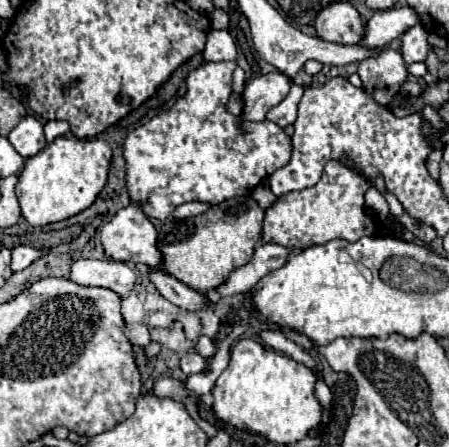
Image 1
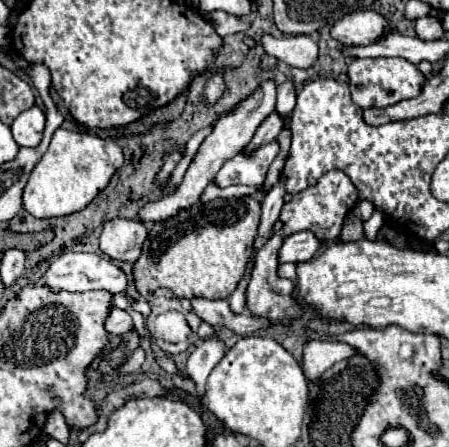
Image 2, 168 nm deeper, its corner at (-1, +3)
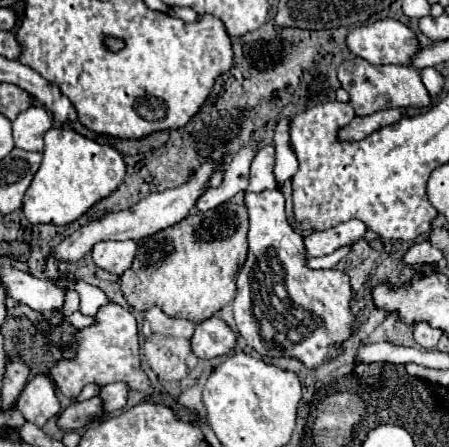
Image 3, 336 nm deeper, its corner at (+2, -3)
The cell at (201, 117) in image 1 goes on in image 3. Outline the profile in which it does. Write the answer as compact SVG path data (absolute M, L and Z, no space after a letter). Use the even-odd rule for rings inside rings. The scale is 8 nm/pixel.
M266 145L254 155L250 165L250 187L248 191L266 191L278 189L278 181L274 179L274 145Z

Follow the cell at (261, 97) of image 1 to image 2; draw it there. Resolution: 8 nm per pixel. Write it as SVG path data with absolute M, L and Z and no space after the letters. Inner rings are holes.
M267 79L263 81L249 97L245 97L245 101L241 101L241 105L237 105L237 109L233 109L233 113L225 113L225 117L219 117L217 125L213 127L213 133L201 143L195 159L191 161L191 167L185 173L183 183L169 195L163 195L157 201L147 203L141 213L139 219L145 223L155 223L155 221L163 221L169 219L173 215L177 215L181 209L191 207L193 203L197 203L199 195L203 193L203 189L213 181L215 173L221 169L221 165L231 159L233 155L237 155L241 149L245 149L249 145L249 141L253 139L253 133L257 131L257 127L263 123L263 119L275 111L275 81Z

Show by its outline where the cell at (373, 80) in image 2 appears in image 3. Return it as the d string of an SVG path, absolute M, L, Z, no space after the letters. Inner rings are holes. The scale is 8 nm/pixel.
M354 57L350 61L344 61L338 67L338 79L342 87L350 95L350 105L354 107L358 117L372 115L376 111L382 111L384 107L428 107L430 95L418 75L412 67L402 65L370 65L362 57ZM382 107L382 109L380 109Z

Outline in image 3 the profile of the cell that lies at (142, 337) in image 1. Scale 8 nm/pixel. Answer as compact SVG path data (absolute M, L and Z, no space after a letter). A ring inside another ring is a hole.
M74 311L74 313L68 315L64 321L70 323L70 325L74 325L74 327L78 327L78 329L82 329L82 327L92 325L92 323L94 323L94 317L86 317L86 315L82 315L80 311Z

